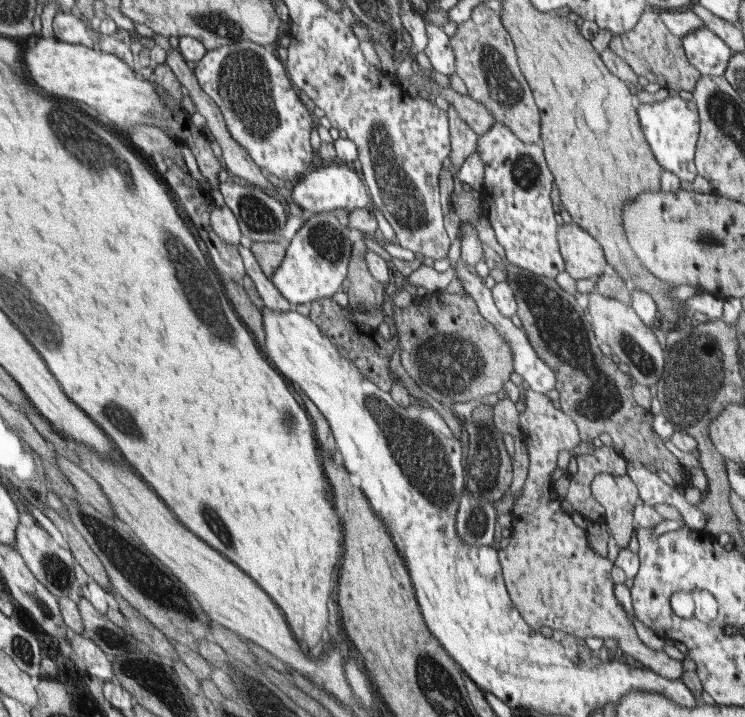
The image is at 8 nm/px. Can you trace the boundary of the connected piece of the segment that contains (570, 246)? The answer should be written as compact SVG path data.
M575 223L562 224L557 229L562 256L566 262L566 272L578 281L599 277L608 262L597 239Z

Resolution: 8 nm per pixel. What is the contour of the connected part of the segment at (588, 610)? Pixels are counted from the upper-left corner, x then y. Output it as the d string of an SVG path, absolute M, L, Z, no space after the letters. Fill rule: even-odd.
M528 385L522 386L521 390L524 392L521 396L524 410L519 412L519 426L527 444L529 468L522 494L515 500L511 512L511 540L506 548L498 549L502 572L505 572L506 584L518 612L533 628L549 626L553 632L567 635L569 640L612 638L618 641L626 655L634 657L647 669L668 680L680 679L683 664L672 660L664 651L648 648L614 598L614 580L610 576L612 562L594 552L588 546L586 532L572 522L569 514L560 510L552 474L560 451L572 452L581 444L577 425L566 412L556 409L546 395ZM586 630L598 634L584 634Z

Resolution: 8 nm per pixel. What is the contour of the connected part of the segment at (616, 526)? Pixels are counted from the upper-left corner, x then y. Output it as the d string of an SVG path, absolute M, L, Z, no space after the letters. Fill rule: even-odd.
M626 473L612 475L596 474L590 483L592 496L604 506L605 518L610 536L616 540L619 550L626 549L632 538L633 510L641 501L637 486Z

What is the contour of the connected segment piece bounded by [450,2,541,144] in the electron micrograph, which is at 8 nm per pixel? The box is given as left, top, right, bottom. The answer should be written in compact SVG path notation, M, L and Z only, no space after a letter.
M484 2L476 5L470 18L458 23L450 44L456 58L456 74L464 81L468 94L486 106L494 120L512 129L522 142L538 142L541 112L519 67L515 44L500 16Z

